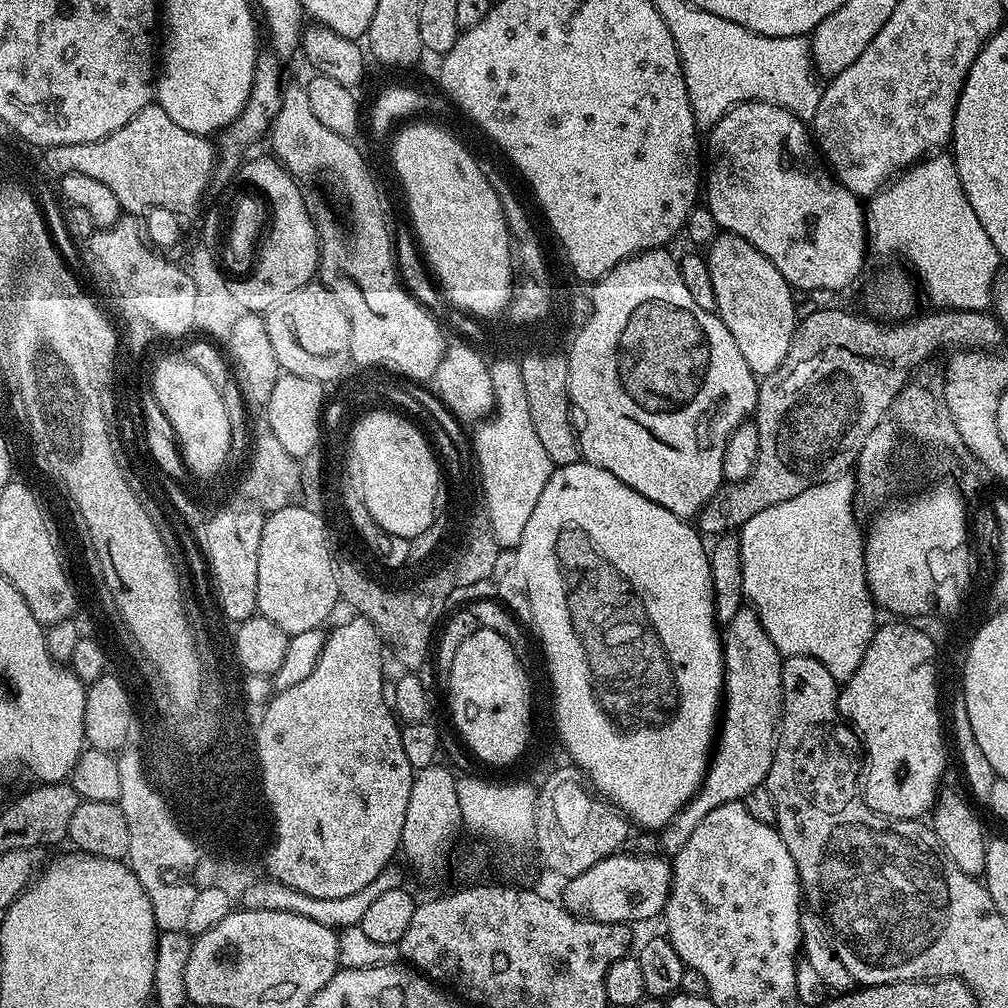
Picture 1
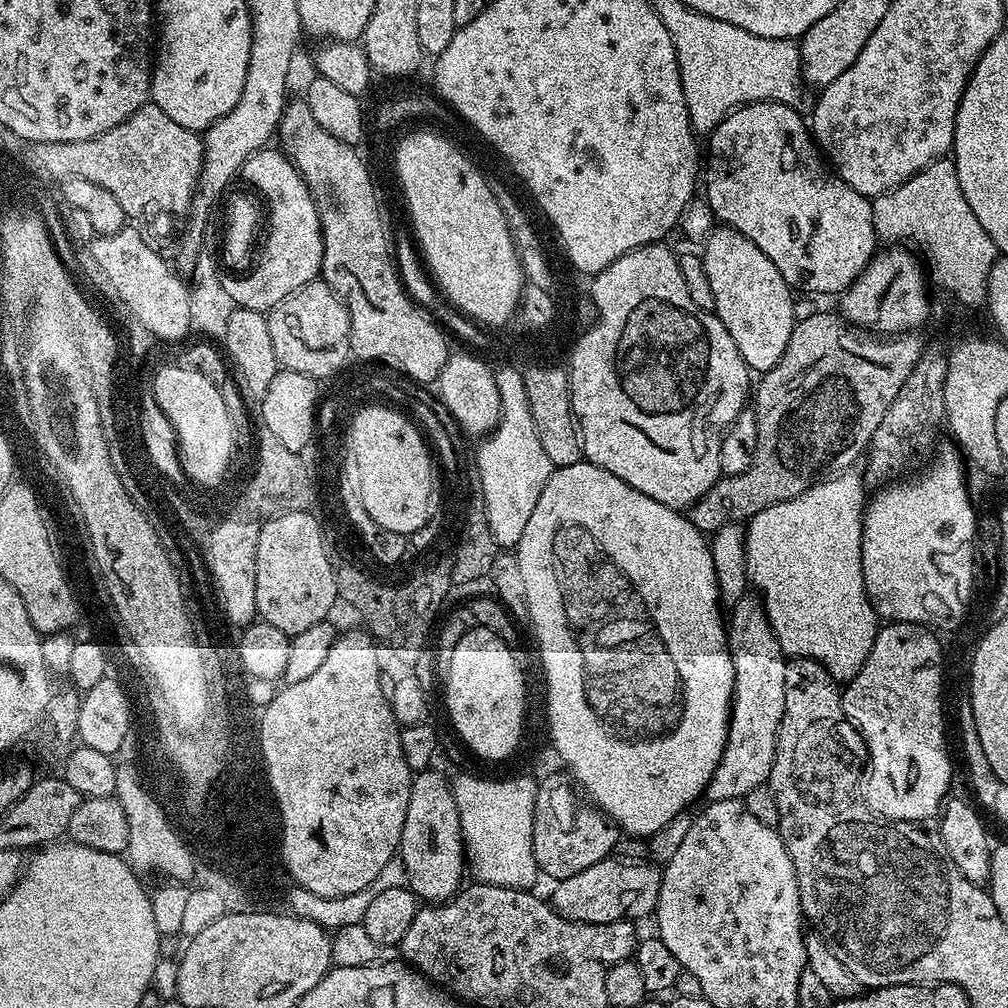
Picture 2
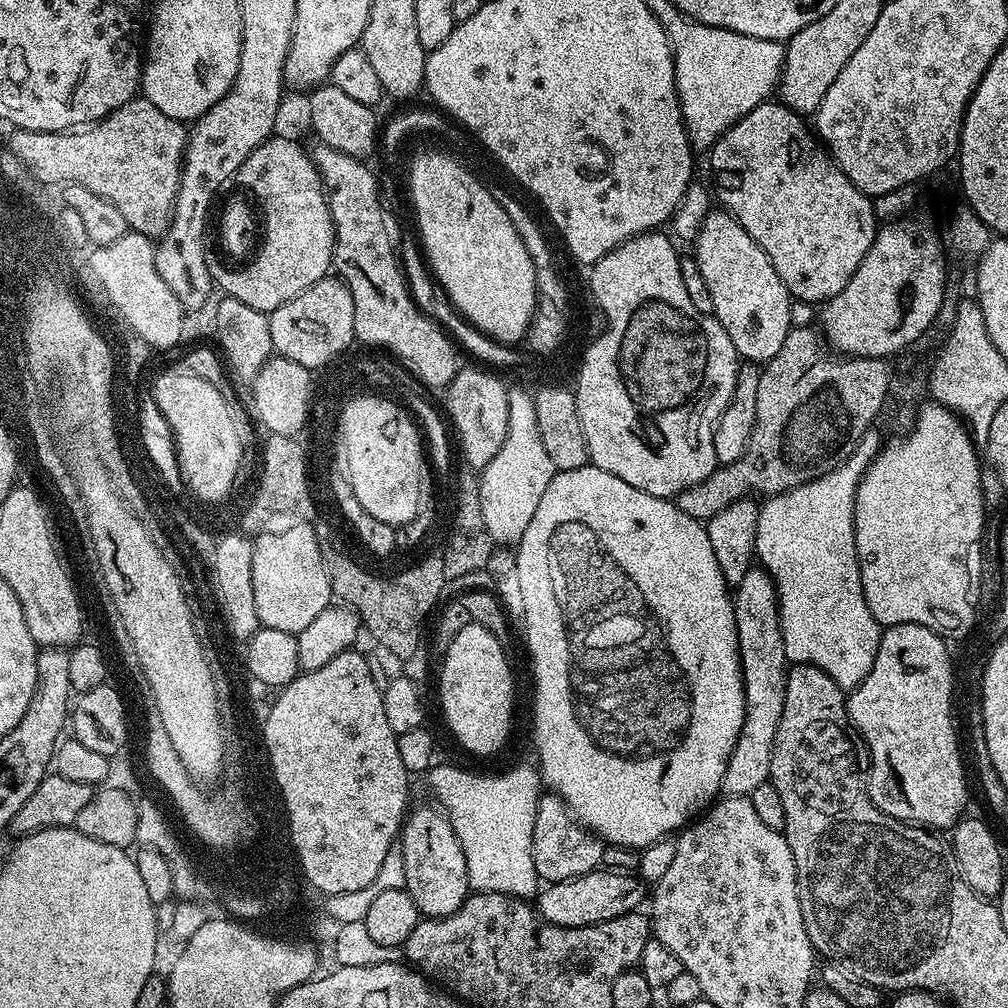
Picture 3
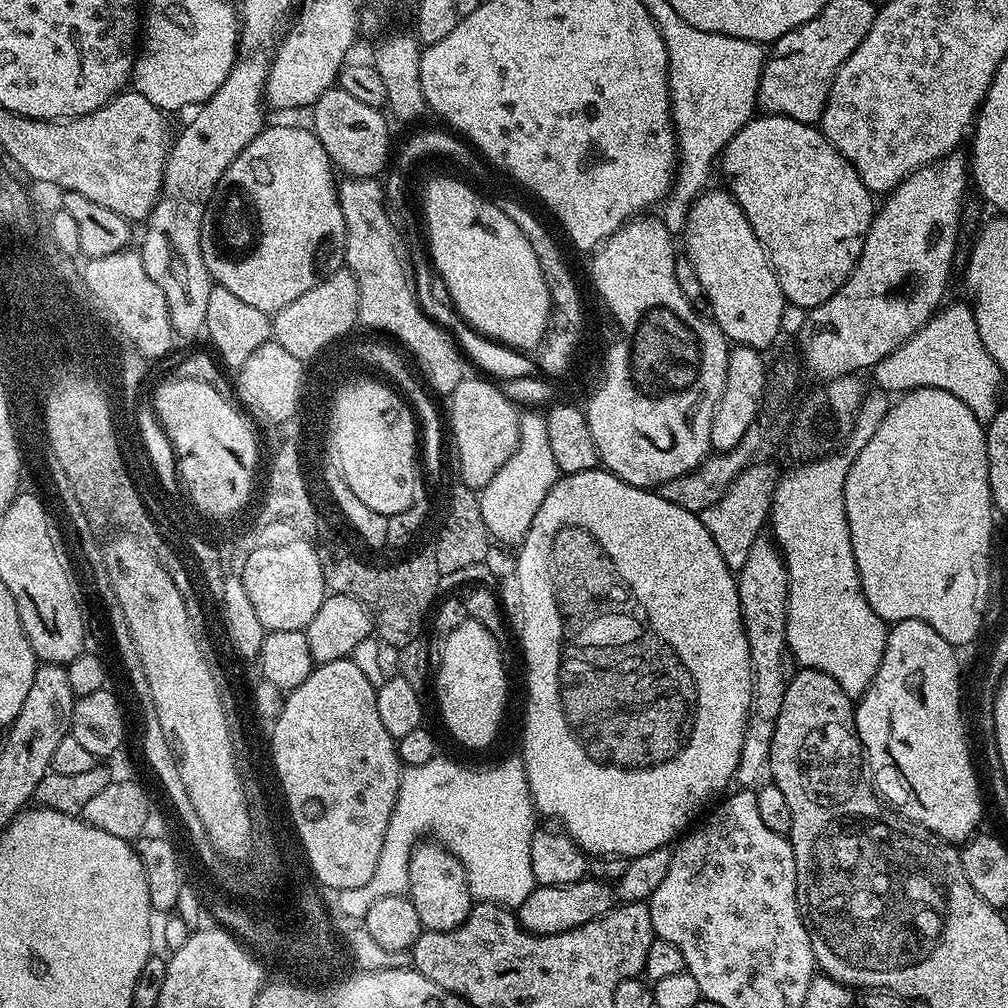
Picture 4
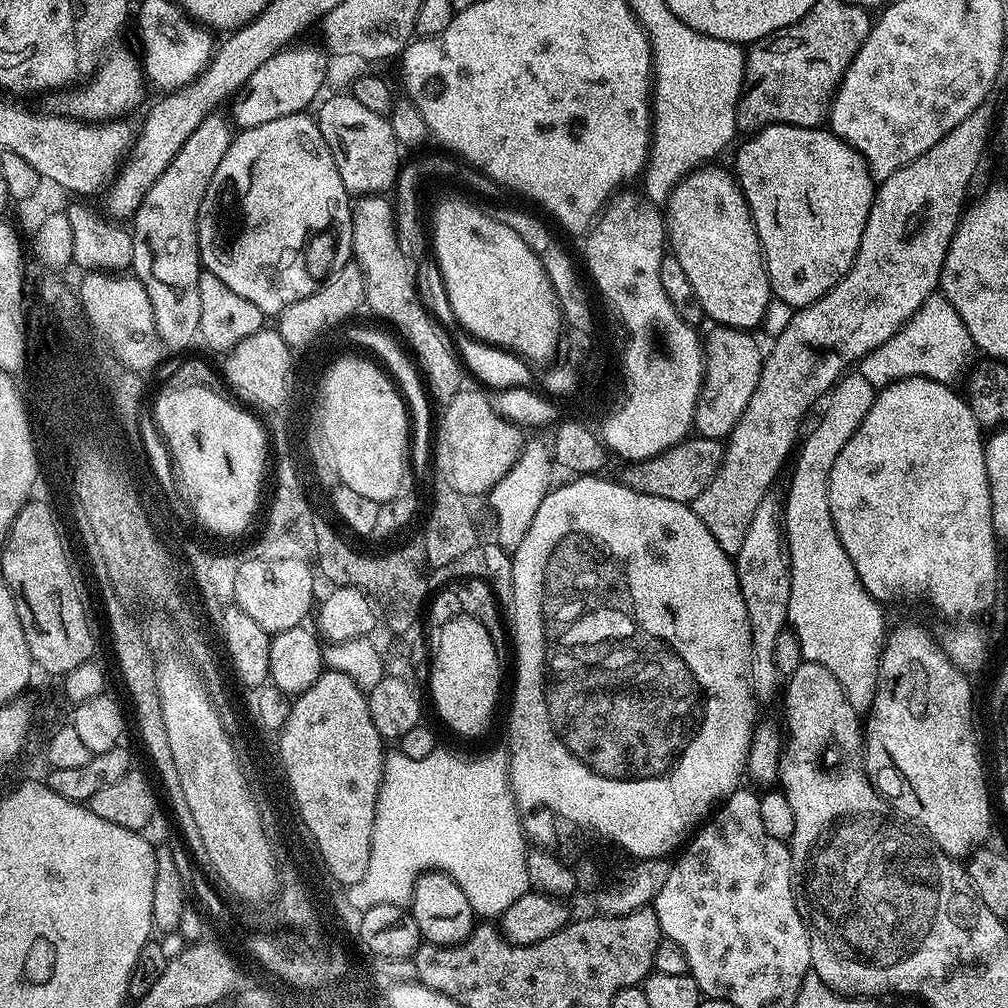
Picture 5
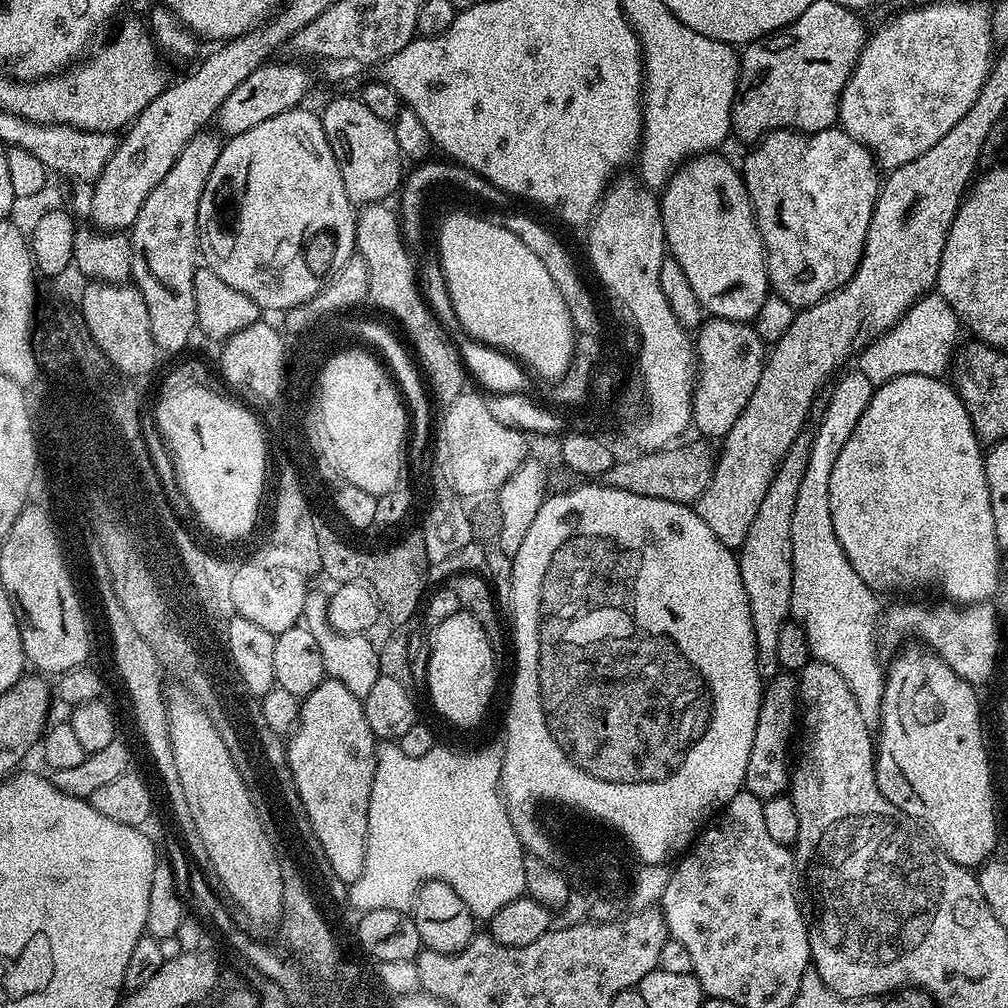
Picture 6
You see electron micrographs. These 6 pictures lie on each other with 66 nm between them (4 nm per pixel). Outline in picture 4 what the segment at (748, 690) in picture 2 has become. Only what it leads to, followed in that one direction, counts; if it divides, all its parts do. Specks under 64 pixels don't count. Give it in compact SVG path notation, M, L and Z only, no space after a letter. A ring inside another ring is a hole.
M758 538L750 548L746 564L735 573L736 589L740 599L740 613L746 630L746 642L750 650L750 662L752 663L752 704L748 707L748 721L742 738L742 750L740 761L736 767L735 783L740 786L756 786L761 783L768 767L768 755L774 738L774 726L778 714L782 710L782 698L786 676L780 673L780 667L786 660L786 614L788 613L788 571L784 565L784 558L775 543L768 538Z

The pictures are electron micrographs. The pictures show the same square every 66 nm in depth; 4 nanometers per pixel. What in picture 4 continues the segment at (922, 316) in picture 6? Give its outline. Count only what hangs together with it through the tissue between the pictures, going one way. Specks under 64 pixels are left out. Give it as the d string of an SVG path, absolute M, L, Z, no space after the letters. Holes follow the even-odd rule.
M966 302L941 307L915 334L906 338L902 346L883 356L870 369L870 376L876 379L875 387L885 394L903 394L913 388L946 390L974 410L981 422L991 420L996 413L997 392L1004 378L1000 367L982 345L971 305Z

